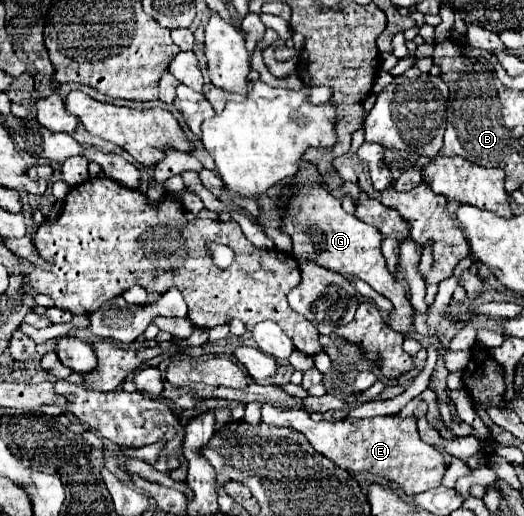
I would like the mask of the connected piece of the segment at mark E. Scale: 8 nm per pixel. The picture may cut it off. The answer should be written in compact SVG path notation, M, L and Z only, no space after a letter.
M264 405L262 421L268 425L290 427L304 433L310 445L328 457L334 465L358 475L362 471L384 477L396 483L406 495L418 495L438 487L444 477L444 455L438 447L424 443L418 437L416 417L370 417L370 419L340 419L340 421L312 421L302 409L276 409Z

